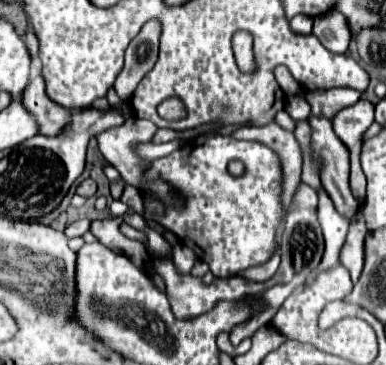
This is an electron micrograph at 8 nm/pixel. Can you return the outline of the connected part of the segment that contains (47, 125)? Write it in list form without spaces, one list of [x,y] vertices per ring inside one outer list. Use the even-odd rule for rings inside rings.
[[[42,75],[30,79],[22,93],[22,103],[36,117],[42,135],[56,135],[70,123],[70,111],[46,95],[46,83]]]

